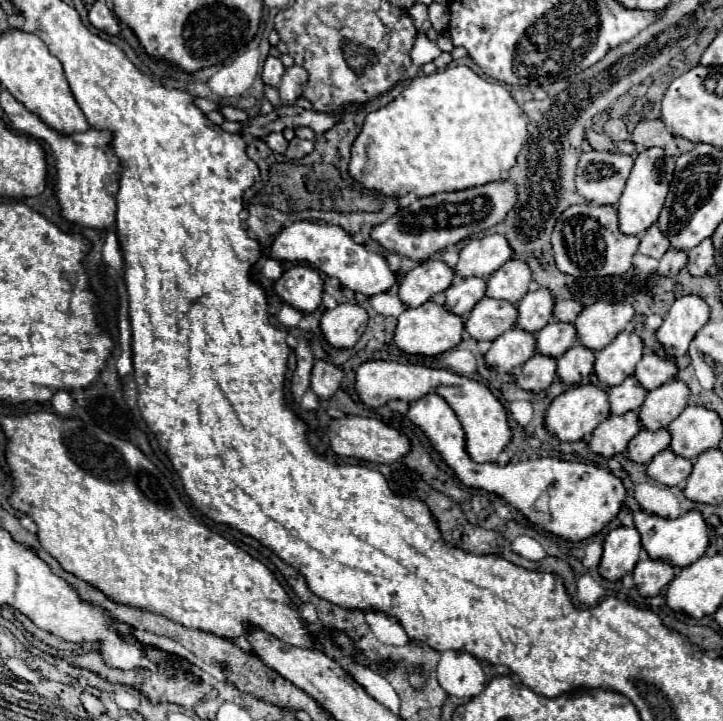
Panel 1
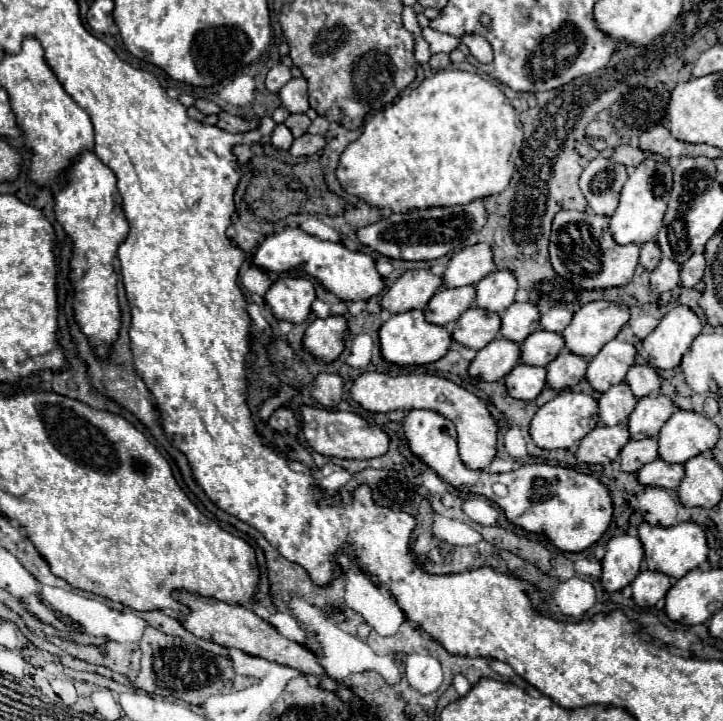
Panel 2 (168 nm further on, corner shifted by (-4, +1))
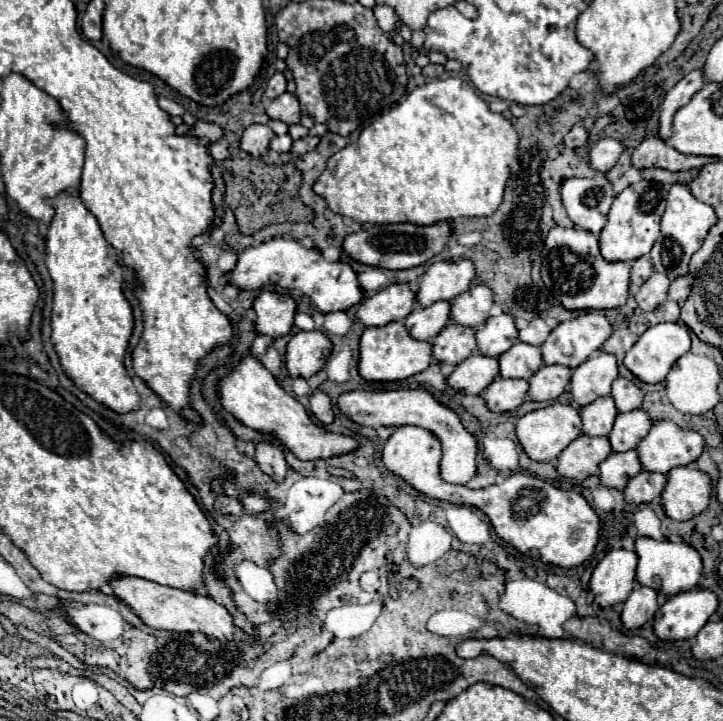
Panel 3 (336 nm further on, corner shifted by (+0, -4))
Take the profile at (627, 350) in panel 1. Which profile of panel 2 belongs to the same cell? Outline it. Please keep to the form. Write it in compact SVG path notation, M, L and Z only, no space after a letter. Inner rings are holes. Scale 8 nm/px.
M613 338L589 362L585 378L595 390L607 392L611 386L625 380L627 370L635 364L635 356L637 356L637 350L633 344Z

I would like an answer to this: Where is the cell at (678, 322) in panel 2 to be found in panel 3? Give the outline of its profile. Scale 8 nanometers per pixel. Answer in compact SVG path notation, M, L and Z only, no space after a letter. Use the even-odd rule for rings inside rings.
M659 323L655 327L649 327L639 337L639 341L627 351L623 365L643 383L661 383L669 373L669 369L673 367L673 363L681 355L685 355L689 347L691 347L691 337L689 337L689 329L683 323Z

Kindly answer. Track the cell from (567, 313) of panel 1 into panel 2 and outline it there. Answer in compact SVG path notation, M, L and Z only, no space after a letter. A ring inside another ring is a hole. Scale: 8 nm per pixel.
M555 306L547 314L541 316L541 328L551 330L551 332L563 332L571 320L573 320L571 310L565 310L563 306Z

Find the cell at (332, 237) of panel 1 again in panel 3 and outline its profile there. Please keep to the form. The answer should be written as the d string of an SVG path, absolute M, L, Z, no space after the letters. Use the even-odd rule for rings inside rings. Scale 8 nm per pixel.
M275 237L271 241L265 241L257 247L247 247L239 253L237 265L229 273L229 283L243 291L261 289L263 285L277 285L287 291L301 291L309 297L309 301L315 305L321 313L331 311L345 311L363 299L363 291L359 287L355 271L341 261L329 263L325 261L317 249L307 249L299 245L295 239L289 237Z

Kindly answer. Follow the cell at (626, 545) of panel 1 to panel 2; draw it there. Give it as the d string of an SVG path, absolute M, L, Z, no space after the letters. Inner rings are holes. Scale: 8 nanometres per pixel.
M613 536L605 546L601 584L607 592L615 592L633 582L641 570L643 544L637 536Z

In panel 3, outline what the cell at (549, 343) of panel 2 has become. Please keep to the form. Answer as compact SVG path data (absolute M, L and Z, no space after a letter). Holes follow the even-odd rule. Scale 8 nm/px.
M515 343L505 355L499 355L499 375L511 377L511 379L529 379L539 367L541 361L541 349L527 343Z

